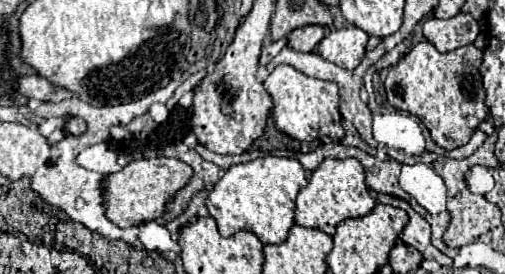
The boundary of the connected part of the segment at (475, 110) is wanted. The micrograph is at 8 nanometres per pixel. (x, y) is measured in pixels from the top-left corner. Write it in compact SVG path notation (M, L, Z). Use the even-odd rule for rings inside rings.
M419 42L389 70L385 80L387 100L393 108L417 116L429 128L437 146L445 150L459 148L469 142L471 134L489 114L479 74L481 62L483 50L475 48L475 44L441 54L431 42Z

